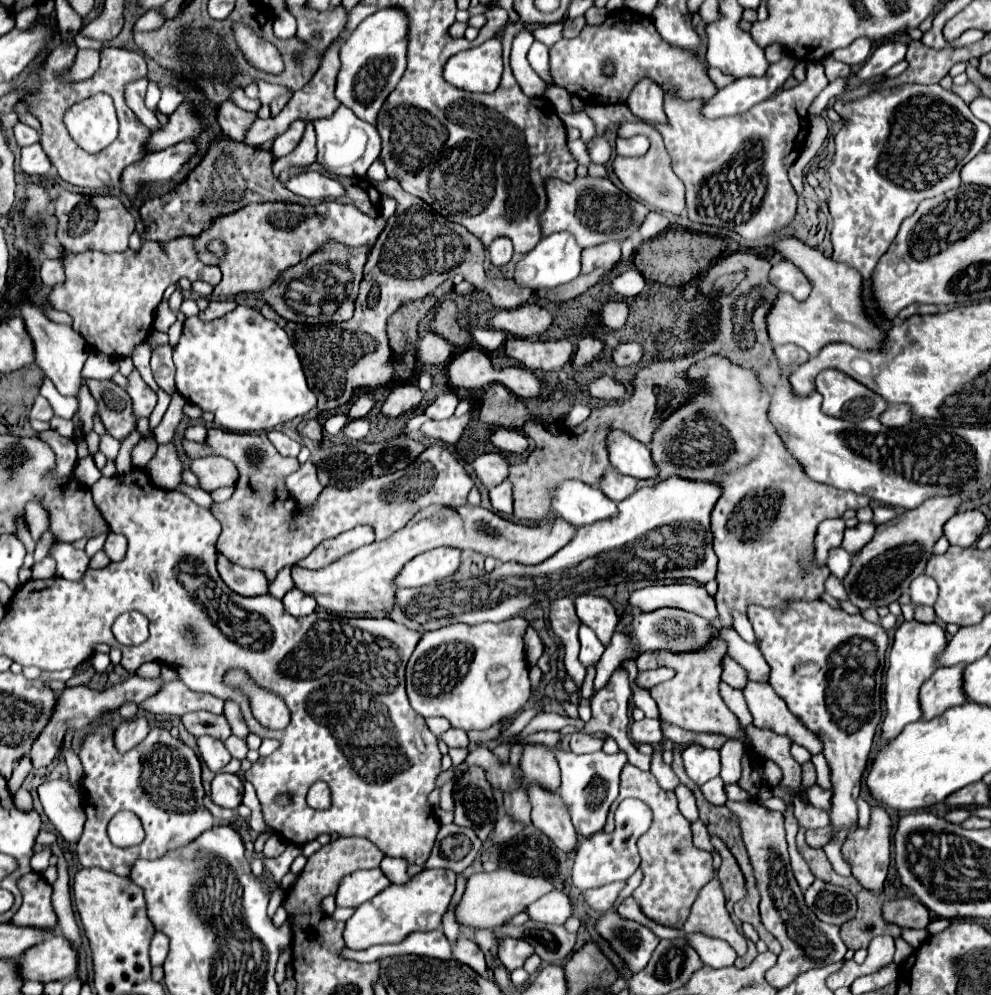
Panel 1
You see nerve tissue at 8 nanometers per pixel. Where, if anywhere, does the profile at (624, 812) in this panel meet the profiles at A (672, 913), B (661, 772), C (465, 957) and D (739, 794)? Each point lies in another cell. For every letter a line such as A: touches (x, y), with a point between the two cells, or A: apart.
A: touches (641, 834)
B: apart
C: apart
D: apart

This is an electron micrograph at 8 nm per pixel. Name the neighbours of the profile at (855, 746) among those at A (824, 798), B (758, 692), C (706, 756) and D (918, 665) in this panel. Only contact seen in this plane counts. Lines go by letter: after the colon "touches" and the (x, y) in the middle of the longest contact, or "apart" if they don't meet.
A: touches (831, 800)
B: touches (796, 715)
C: apart
D: touches (882, 688)

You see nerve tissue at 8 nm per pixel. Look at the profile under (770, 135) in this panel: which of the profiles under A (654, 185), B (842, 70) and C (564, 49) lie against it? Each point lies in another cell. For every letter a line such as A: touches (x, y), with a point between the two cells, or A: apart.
A: touches (675, 173)
B: touches (824, 71)
C: touches (683, 98)

